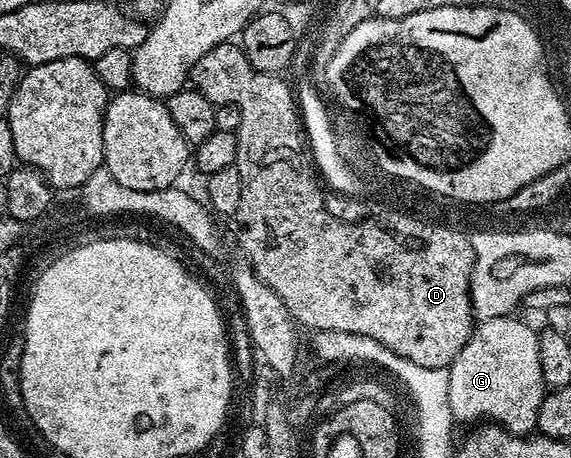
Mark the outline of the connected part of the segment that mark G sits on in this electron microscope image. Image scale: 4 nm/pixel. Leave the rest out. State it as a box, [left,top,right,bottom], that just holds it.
[447,316,546,436]

